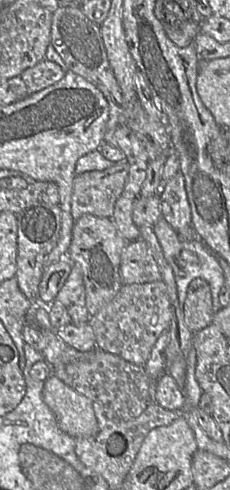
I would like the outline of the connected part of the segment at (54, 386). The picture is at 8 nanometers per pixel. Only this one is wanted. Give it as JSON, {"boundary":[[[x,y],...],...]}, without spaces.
{"boundary":[[[55,375],[43,385],[44,402],[55,415],[60,429],[73,438],[94,437],[99,430],[93,401],[77,393]]]}

